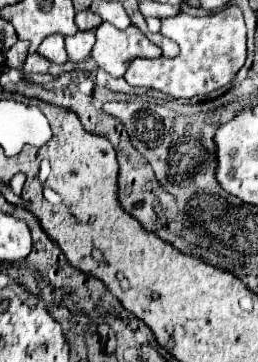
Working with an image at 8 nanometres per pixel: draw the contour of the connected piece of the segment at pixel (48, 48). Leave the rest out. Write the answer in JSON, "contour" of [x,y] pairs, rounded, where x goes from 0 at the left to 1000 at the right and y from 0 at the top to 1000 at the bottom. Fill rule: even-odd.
{"contour":[[[202,97],[202,102],[178,102],[178,113],[163,113],[163,124],[147,130],[147,146],[163,157],[178,157],[194,174],[256,174],[256,135],[248,135],[248,102],[240,97]]]}

